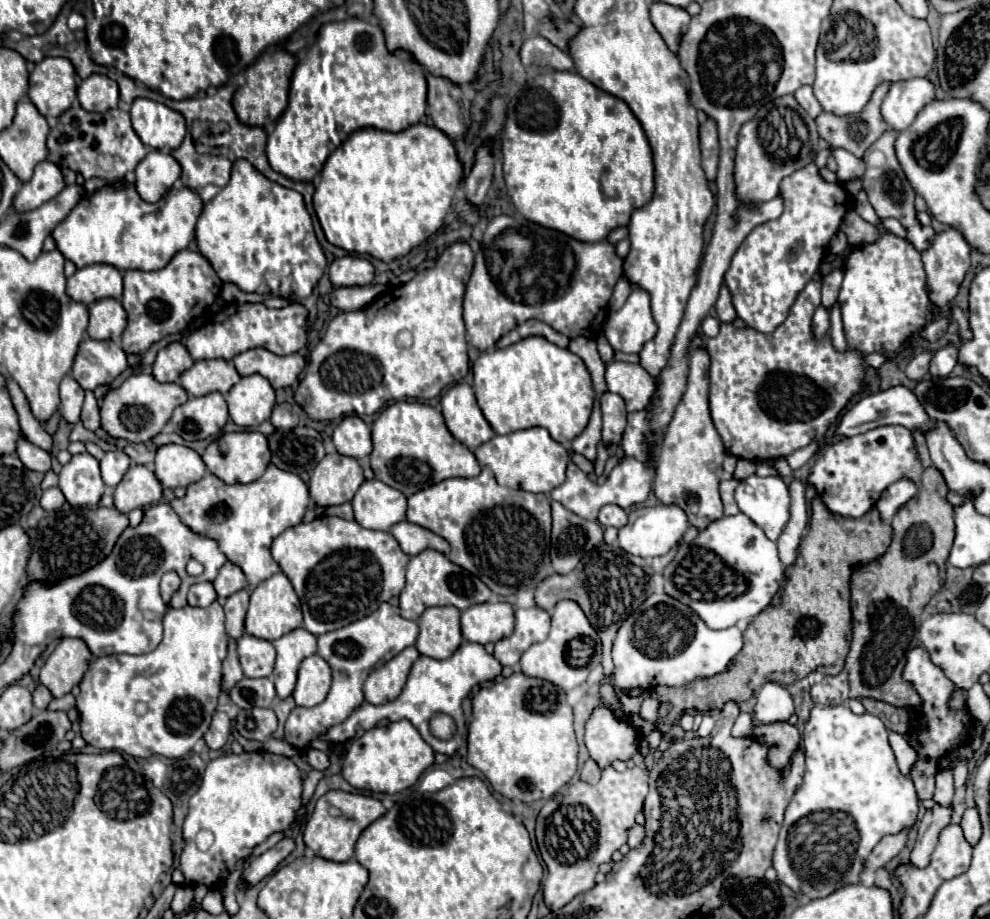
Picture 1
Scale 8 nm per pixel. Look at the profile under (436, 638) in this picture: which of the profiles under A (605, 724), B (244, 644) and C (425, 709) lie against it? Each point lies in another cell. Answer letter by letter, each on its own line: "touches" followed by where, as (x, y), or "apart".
A: apart
B: apart
C: touches (446, 657)

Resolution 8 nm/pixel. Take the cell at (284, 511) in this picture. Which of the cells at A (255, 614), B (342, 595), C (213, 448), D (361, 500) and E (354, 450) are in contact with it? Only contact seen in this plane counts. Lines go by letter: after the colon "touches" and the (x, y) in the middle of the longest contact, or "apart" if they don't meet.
A: touches (265, 579)
B: touches (274, 539)
C: touches (237, 483)
D: apart
E: apart

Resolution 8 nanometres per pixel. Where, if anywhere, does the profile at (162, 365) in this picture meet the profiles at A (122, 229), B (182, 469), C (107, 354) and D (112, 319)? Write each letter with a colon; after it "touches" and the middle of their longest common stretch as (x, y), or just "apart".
A: apart
B: apart
C: apart
D: apart

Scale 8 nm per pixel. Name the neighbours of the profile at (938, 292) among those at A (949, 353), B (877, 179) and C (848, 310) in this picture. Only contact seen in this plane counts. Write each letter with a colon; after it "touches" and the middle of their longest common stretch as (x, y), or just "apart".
A: apart
B: touches (929, 242)
C: touches (926, 279)

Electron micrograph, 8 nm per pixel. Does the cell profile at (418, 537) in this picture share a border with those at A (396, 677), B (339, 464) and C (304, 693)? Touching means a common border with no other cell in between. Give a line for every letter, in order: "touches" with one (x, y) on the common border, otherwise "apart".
A: apart
B: apart
C: apart

